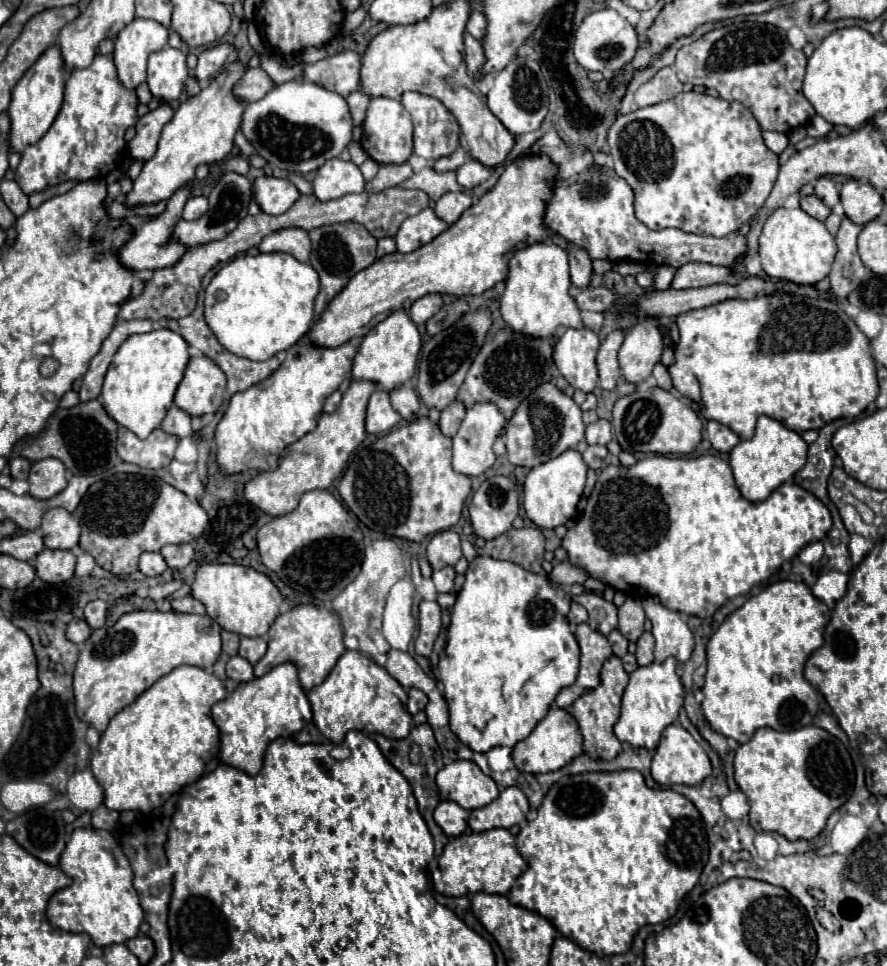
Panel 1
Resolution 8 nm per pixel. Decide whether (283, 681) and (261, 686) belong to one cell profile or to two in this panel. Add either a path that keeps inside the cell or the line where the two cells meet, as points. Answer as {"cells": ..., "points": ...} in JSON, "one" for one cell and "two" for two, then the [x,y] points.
{"cells":"one","points":[[268,682]]}

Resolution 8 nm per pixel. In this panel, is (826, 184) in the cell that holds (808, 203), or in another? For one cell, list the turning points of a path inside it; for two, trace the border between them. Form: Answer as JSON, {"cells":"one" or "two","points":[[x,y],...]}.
{"cells":"two","points":[[815,194],[816,197],[818,197],[818,199],[821,199],[829,208],[831,208]]}

